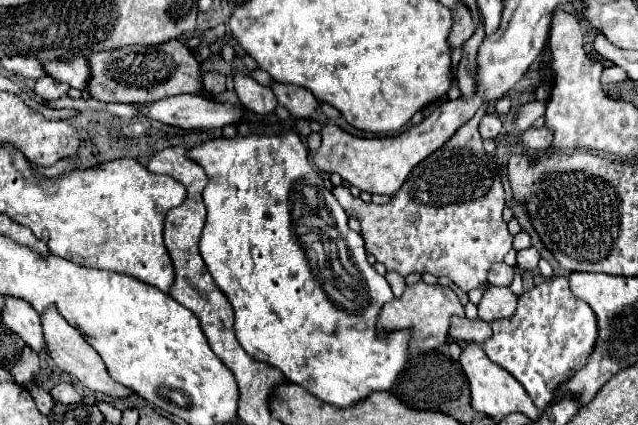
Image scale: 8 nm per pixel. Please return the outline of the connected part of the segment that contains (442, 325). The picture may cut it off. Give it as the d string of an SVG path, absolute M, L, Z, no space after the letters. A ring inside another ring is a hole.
M423 281L405 287L405 293L399 299L389 301L383 305L377 317L377 333L393 333L399 329L409 329L411 331L411 341L409 341L409 353L423 353L437 349L441 343L447 341L447 329L449 329L449 317L459 315L465 317L463 305L459 297L443 285L427 285Z

